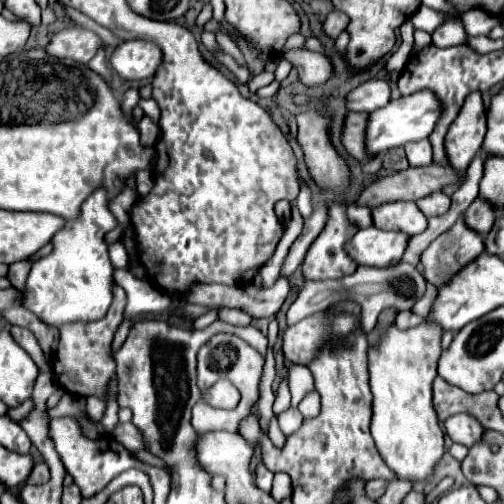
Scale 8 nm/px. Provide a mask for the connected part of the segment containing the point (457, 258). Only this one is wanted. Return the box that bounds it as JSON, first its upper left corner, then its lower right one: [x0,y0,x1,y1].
[422,216,484,284]

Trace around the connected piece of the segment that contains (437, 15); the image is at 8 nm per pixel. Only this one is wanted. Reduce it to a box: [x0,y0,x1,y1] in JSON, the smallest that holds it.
[410,6,444,32]

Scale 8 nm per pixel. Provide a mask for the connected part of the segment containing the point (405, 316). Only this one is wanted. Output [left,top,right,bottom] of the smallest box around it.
[396,312,424,330]

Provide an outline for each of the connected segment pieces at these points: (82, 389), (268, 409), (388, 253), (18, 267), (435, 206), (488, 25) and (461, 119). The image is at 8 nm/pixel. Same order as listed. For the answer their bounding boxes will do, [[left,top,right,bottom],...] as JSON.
[[52,284,126,398],[258,352,274,430],[348,226,408,268],[6,260,32,290],[416,192,450,218],[460,10,500,36],[446,92,486,172]]

